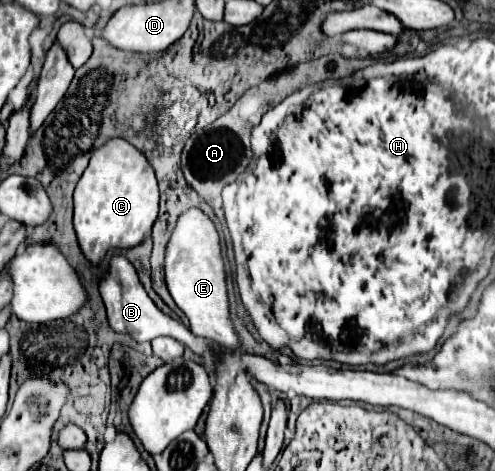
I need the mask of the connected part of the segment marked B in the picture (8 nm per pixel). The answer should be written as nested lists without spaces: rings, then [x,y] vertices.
[[[114,255],[110,259],[110,265],[108,265],[108,271],[104,273],[102,281],[100,281],[100,295],[104,299],[104,305],[106,305],[106,311],[108,311],[108,321],[112,325],[114,331],[118,333],[128,333],[132,335],[136,341],[152,341],[160,335],[170,335],[174,337],[176,341],[188,345],[194,353],[198,355],[208,355],[214,347],[204,341],[204,339],[198,339],[190,333],[190,329],[186,329],[180,321],[174,321],[172,317],[164,315],[156,305],[154,301],[148,297],[148,293],[144,291],[138,275],[136,275],[136,269],[134,265],[124,257],[124,255]]]

